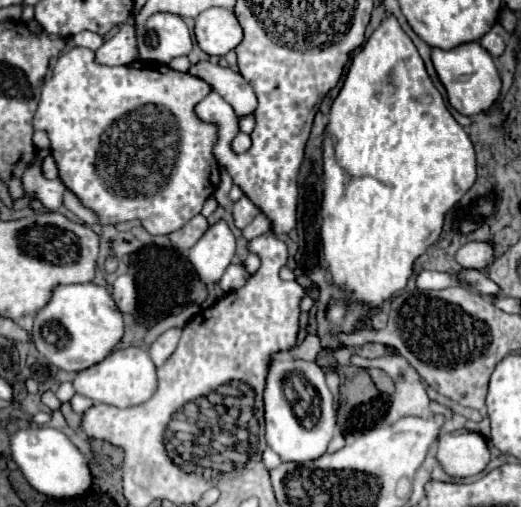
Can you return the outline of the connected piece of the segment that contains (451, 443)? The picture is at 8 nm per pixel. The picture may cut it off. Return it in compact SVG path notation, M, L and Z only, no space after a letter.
M458 430L440 436L436 458L450 476L466 478L480 474L488 466L490 450L478 432Z

